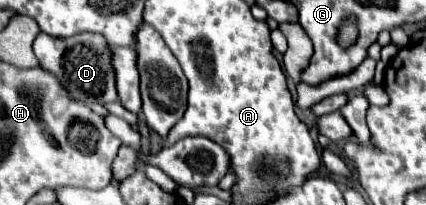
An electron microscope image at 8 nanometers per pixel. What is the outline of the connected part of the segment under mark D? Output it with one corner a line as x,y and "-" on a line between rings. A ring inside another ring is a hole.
39,34
33,42
33,52
39,60
39,66
47,72
51,72
61,86
69,92
69,96
77,102
115,102
115,74
111,70
111,46
107,46
105,38
99,38
97,34
77,34
71,38
51,38
47,34

